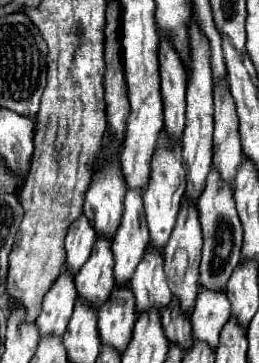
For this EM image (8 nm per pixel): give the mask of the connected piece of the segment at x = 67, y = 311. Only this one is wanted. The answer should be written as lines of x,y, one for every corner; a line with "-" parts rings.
62,272
56,278
56,284
52,284
52,288
48,290
42,304
42,312
36,318
40,338
50,336
50,334
54,336
64,334
76,300
78,298
76,298
76,288
74,288
74,278

